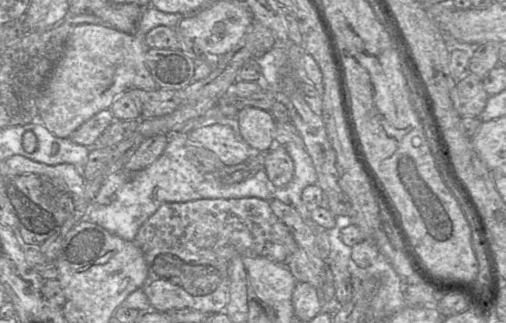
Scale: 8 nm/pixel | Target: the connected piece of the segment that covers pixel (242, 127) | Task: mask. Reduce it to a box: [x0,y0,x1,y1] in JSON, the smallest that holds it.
[236,107,276,153]

